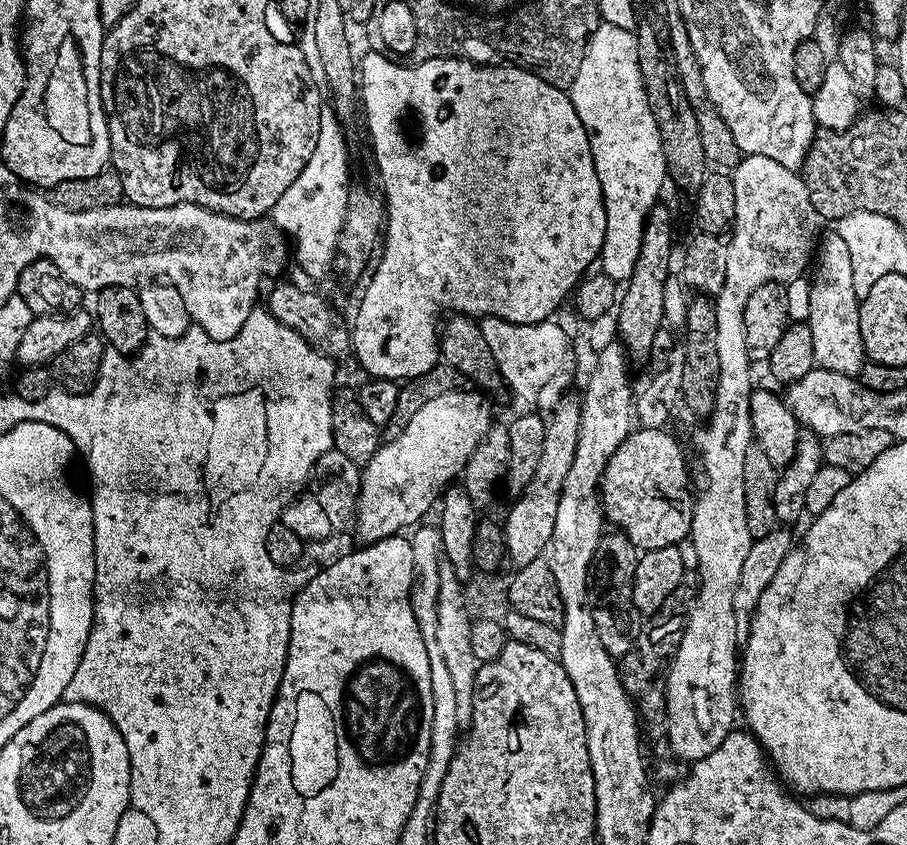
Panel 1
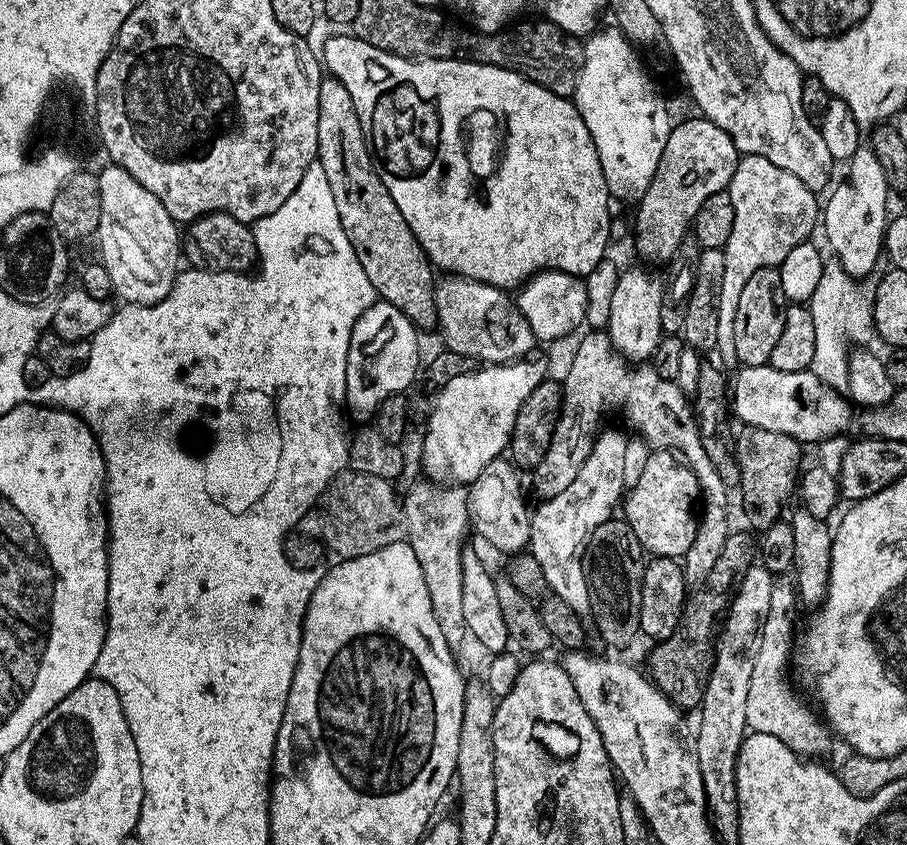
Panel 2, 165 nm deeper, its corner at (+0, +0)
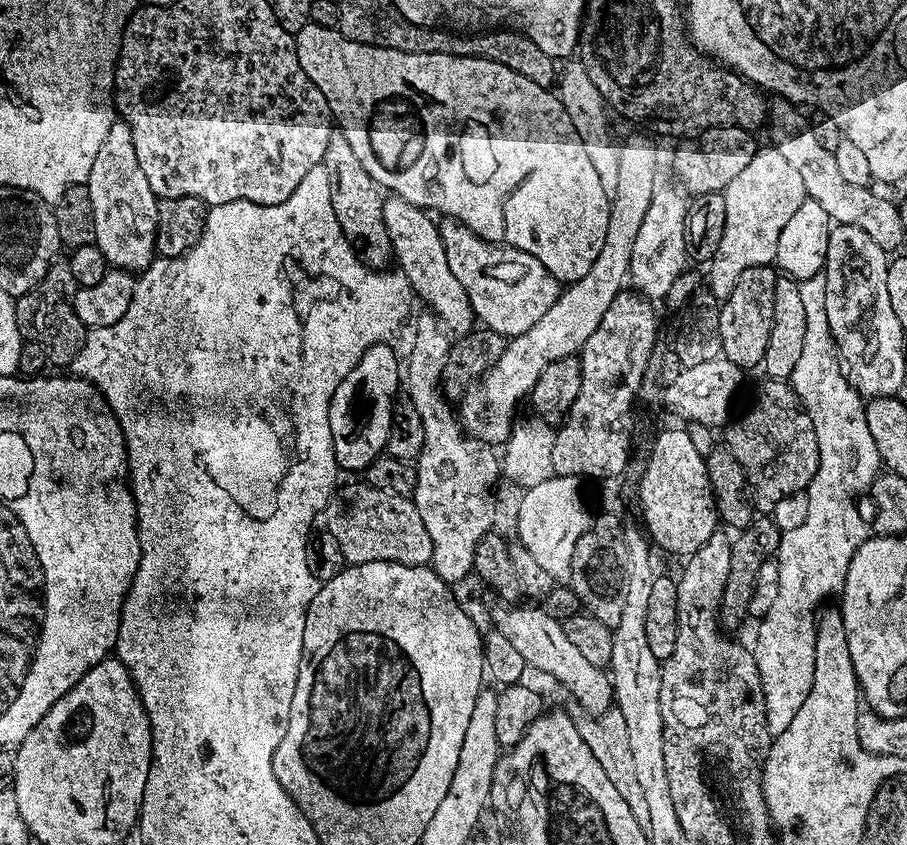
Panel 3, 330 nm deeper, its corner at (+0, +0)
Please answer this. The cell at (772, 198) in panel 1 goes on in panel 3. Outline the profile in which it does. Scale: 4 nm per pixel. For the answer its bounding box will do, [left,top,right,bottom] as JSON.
[706,146,806,302]

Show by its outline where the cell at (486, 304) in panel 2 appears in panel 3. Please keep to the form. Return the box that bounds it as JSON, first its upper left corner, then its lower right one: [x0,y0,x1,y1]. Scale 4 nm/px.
[382,194,473,338]

